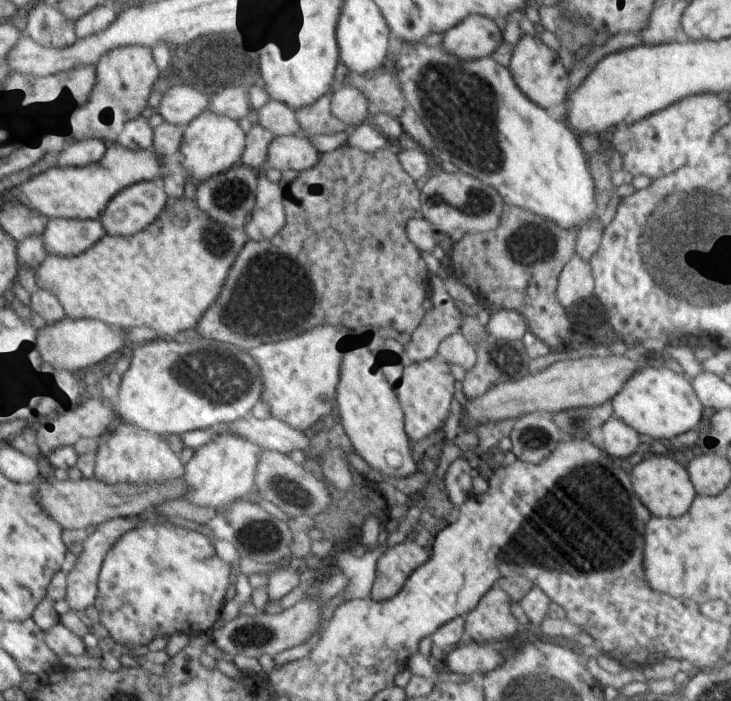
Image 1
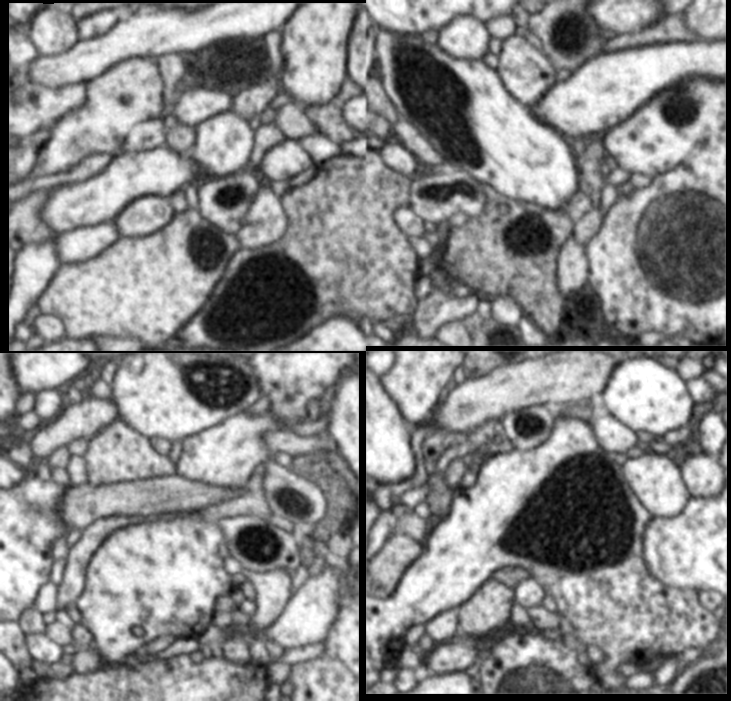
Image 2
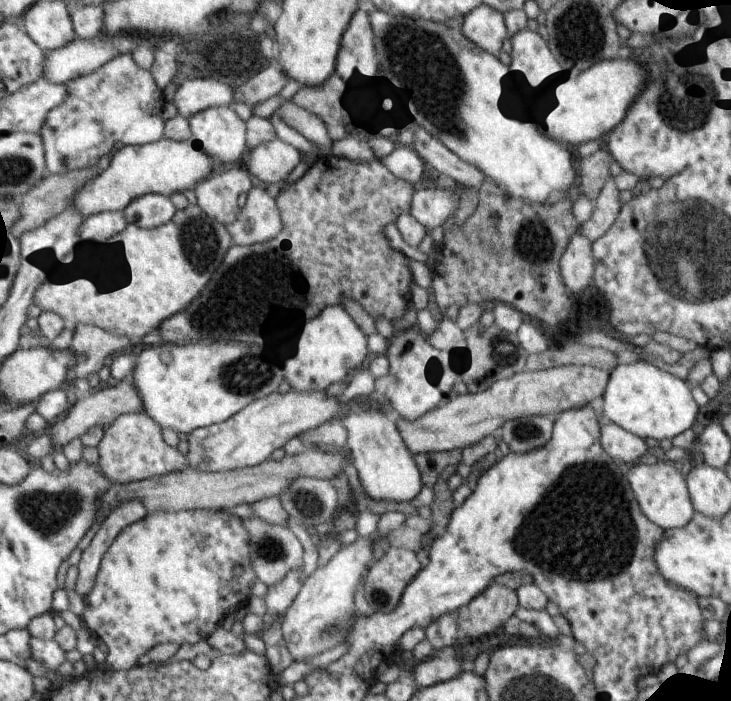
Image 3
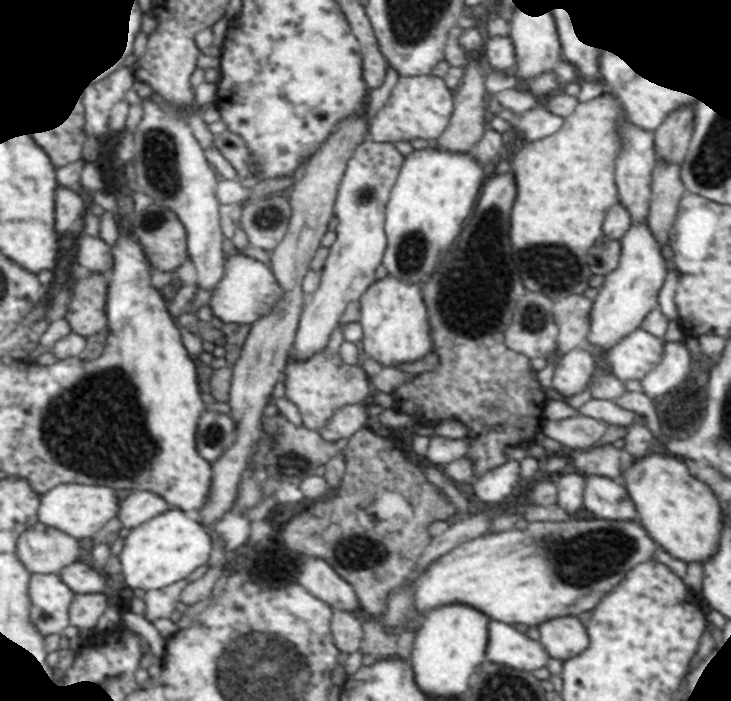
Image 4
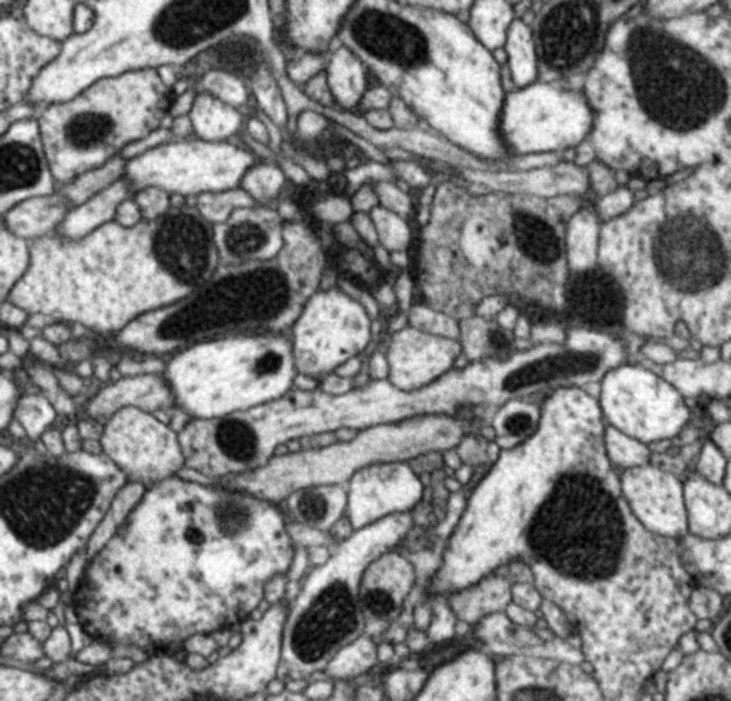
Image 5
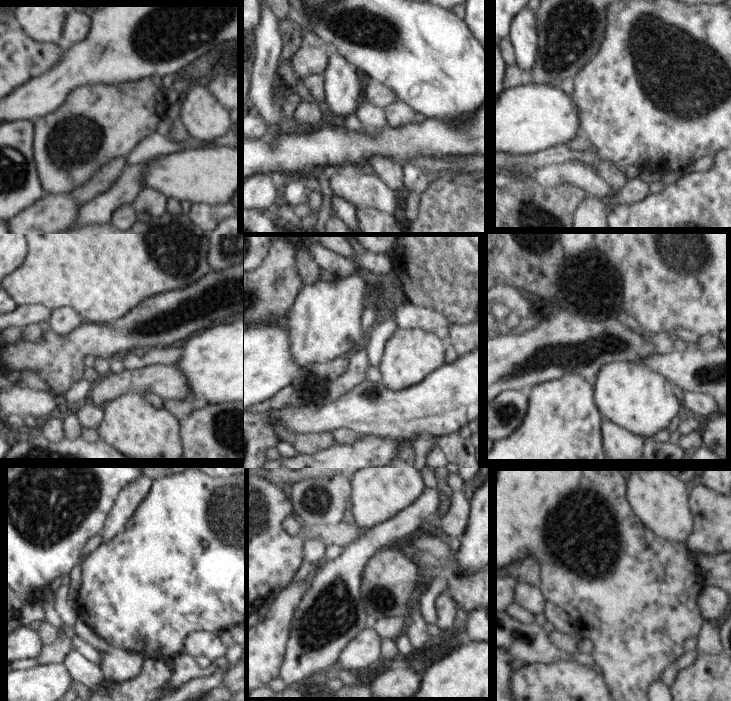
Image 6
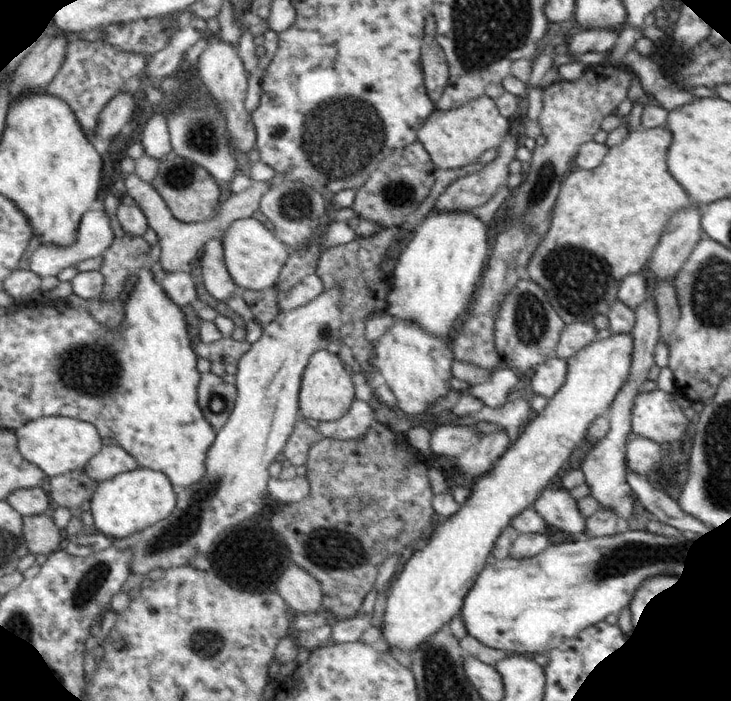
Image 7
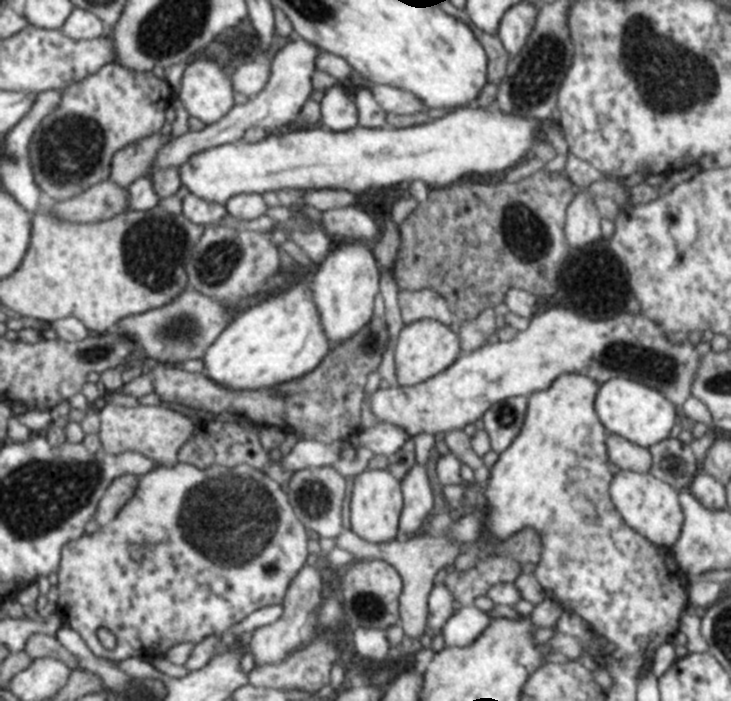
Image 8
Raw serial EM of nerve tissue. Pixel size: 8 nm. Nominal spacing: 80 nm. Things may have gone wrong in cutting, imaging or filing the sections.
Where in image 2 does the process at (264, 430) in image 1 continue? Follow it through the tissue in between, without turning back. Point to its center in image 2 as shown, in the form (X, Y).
(288, 442)

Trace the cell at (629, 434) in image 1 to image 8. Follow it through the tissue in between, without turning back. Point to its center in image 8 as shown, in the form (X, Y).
(631, 457)

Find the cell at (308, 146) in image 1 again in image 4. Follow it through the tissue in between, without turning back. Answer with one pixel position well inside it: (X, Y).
(573, 370)

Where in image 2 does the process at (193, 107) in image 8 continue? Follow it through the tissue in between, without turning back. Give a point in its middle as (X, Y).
(224, 143)

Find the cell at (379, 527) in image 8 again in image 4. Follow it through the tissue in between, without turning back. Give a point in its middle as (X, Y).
(247, 290)

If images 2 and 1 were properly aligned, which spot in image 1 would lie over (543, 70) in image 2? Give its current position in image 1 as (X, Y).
(554, 67)

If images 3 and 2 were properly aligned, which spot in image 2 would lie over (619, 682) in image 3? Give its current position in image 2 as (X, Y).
(616, 673)

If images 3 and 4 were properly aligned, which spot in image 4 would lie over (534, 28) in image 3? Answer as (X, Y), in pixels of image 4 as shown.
(535, 672)

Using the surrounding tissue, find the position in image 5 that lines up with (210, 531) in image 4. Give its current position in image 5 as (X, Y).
(603, 376)

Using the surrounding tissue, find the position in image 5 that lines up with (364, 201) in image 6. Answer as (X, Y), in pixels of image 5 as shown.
(367, 203)

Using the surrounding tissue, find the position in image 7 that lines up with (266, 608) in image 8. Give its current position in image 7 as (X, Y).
(253, 98)

